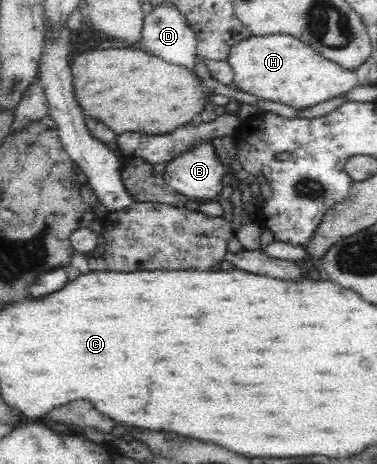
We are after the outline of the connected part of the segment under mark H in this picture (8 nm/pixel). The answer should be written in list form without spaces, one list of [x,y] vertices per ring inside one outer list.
[[[290,35],[252,36],[227,52],[226,60],[233,71],[234,85],[240,91],[258,96],[261,100],[289,105],[297,111],[344,95],[359,84],[354,72],[326,59]]]

